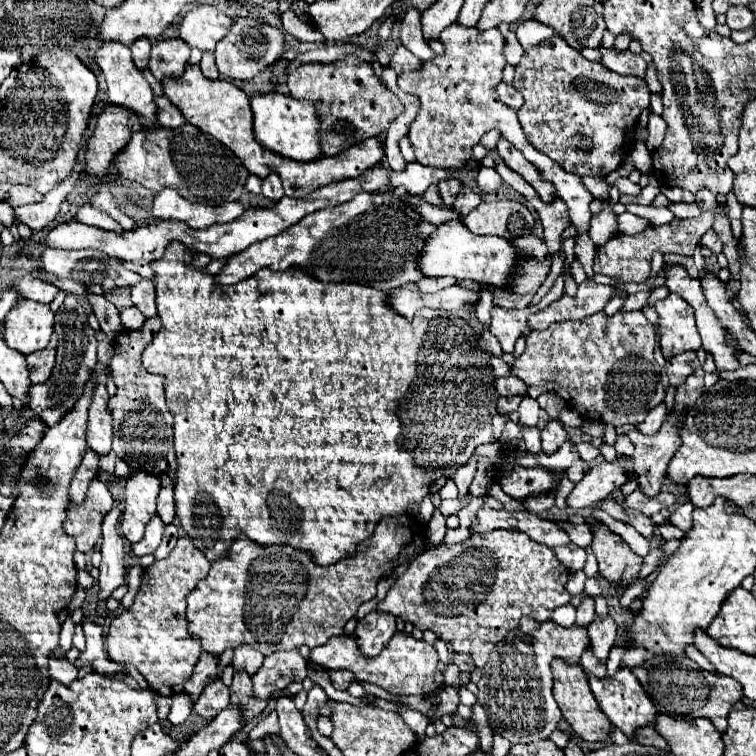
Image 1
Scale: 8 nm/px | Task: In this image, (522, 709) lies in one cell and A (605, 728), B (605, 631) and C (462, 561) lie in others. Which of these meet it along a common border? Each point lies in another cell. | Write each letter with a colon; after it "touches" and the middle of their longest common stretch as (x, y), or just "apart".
A: touches (553, 681)
B: touches (589, 638)
C: touches (513, 630)

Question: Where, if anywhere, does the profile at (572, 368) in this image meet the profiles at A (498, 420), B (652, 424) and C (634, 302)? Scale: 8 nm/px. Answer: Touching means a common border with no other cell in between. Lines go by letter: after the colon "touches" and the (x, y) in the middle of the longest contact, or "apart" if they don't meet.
A: apart
B: touches (650, 411)
C: touches (630, 311)

